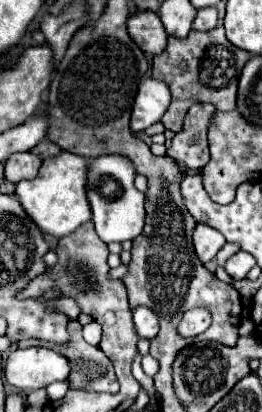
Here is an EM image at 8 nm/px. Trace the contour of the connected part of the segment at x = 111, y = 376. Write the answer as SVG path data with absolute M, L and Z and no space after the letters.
M71 320L69 322L69 334L71 334L71 342L65 344L65 346L55 346L51 344L51 348L55 348L57 352L65 354L71 366L71 372L69 372L69 388L85 388L85 392L109 392L109 394L115 394L117 392L117 378L115 378L115 370L113 370L113 364L111 360L97 348L97 346L91 346L83 340L81 336L81 324L77 320Z

